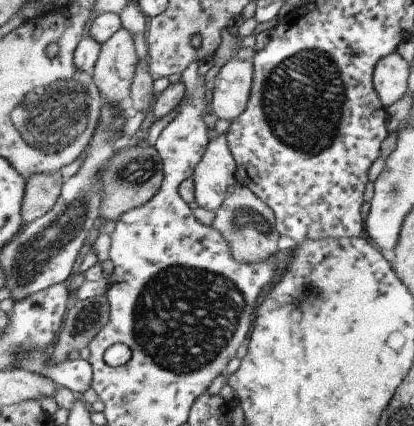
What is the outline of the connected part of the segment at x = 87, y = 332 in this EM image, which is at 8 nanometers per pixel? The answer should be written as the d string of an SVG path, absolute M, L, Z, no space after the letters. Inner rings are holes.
M108 293L85 300L74 300L67 314L63 333L59 335L57 347L52 353L52 363L64 363L72 351L91 347L92 341L110 323L111 311Z

